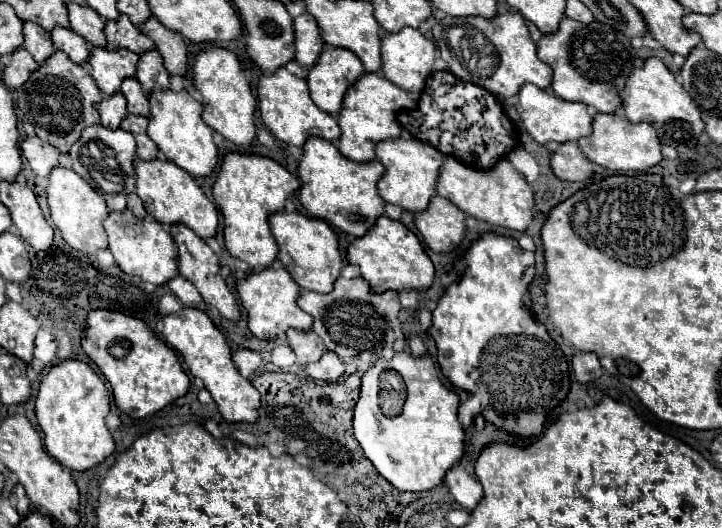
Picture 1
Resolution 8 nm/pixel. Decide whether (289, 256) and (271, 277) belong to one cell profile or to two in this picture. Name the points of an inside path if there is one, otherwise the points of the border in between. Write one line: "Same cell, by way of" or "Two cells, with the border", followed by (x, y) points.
Two cells, with the border (283, 267), (291, 275), (291, 278), (293, 278), (293, 280), (295, 280), (295, 282), (300, 286), (301, 290)

